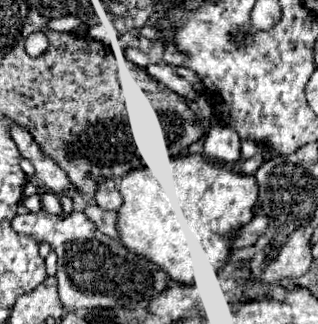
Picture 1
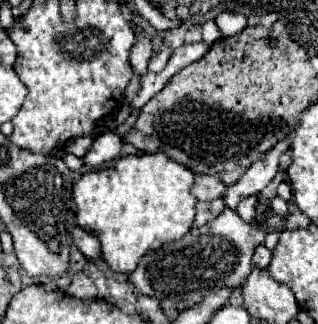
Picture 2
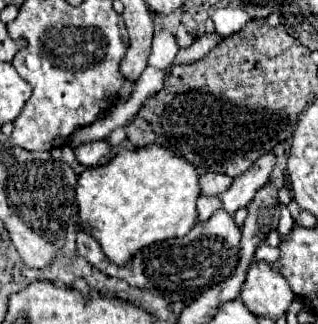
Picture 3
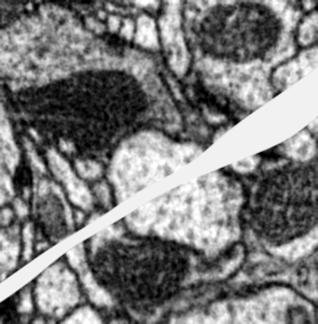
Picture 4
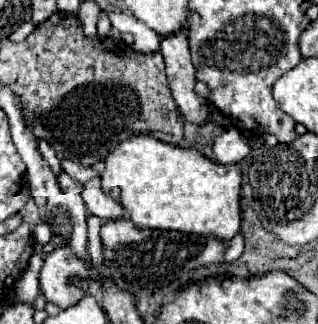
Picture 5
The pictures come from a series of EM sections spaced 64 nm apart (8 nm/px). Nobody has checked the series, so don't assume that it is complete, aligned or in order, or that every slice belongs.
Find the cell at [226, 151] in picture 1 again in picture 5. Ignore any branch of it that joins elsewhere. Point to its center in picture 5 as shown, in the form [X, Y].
[231, 147]

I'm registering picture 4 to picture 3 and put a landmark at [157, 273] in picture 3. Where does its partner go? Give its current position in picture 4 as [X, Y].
[165, 280]

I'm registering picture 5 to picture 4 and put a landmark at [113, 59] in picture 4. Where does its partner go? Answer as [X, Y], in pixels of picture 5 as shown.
[114, 71]

